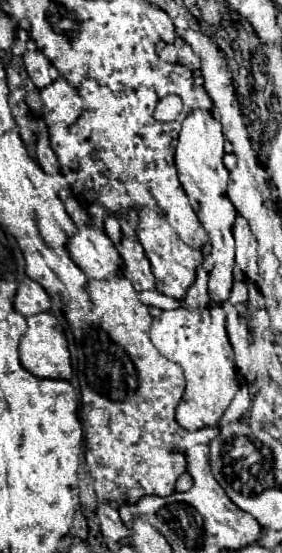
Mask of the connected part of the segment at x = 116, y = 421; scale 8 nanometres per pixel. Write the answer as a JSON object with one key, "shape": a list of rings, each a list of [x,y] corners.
{"shape":[[[110,275],[106,279],[96,279],[96,281],[88,281],[88,289],[90,289],[90,299],[92,299],[92,309],[78,309],[78,307],[70,307],[66,317],[70,321],[70,329],[72,329],[72,335],[76,337],[76,347],[78,347],[78,359],[80,359],[80,395],[82,395],[82,407],[84,407],[84,415],[82,415],[82,433],[86,437],[86,469],[92,477],[92,483],[94,483],[94,491],[96,491],[96,499],[98,503],[134,503],[138,499],[142,499],[144,495],[168,495],[172,489],[174,489],[174,481],[186,471],[186,457],[182,451],[174,451],[174,453],[180,453],[180,455],[168,455],[172,449],[176,449],[180,443],[209,443],[212,439],[218,435],[219,428],[217,426],[206,426],[198,430],[186,430],[184,429],[184,435],[182,435],[182,441],[180,441],[180,433],[182,433],[182,427],[176,423],[174,419],[174,407],[182,395],[182,389],[184,389],[184,375],[182,375],[182,369],[162,357],[156,347],[152,345],[152,341],[148,339],[148,329],[150,329],[150,313],[148,309],[142,305],[140,301],[140,295],[138,291],[132,287],[132,283],[122,277],[122,275]]]}

